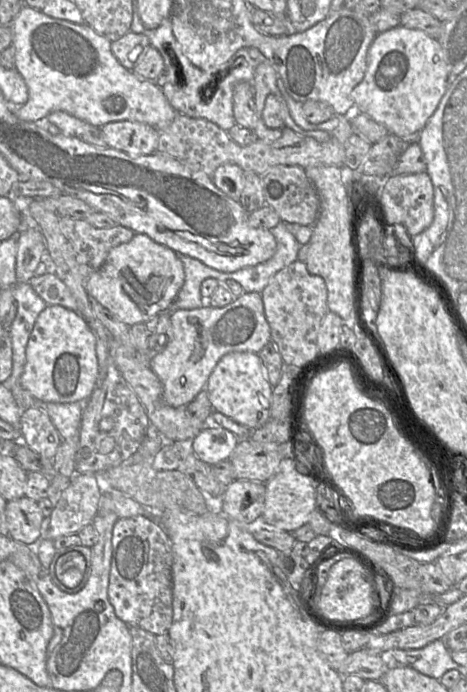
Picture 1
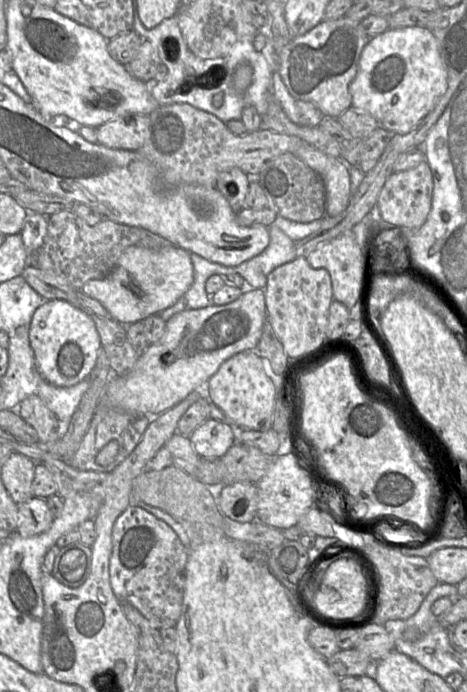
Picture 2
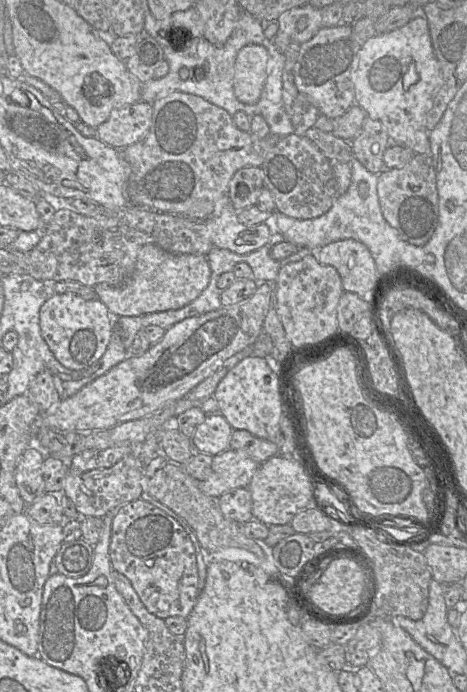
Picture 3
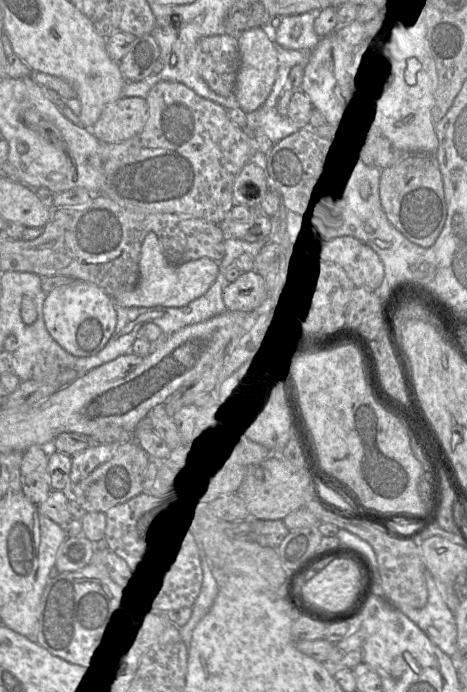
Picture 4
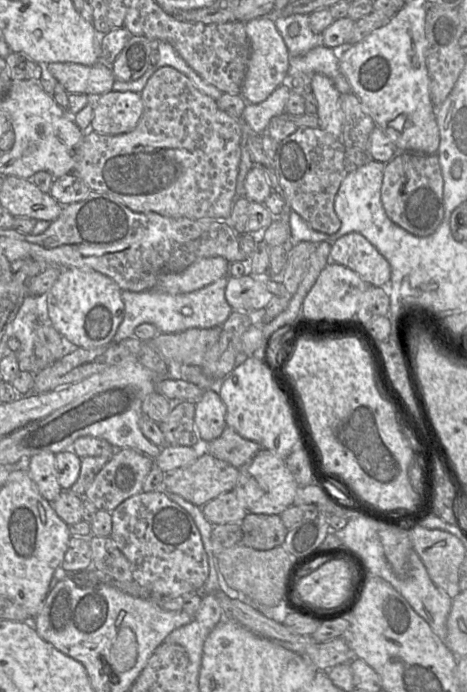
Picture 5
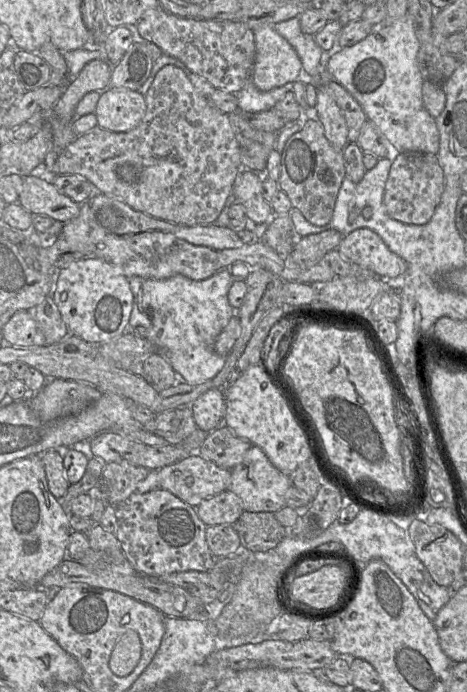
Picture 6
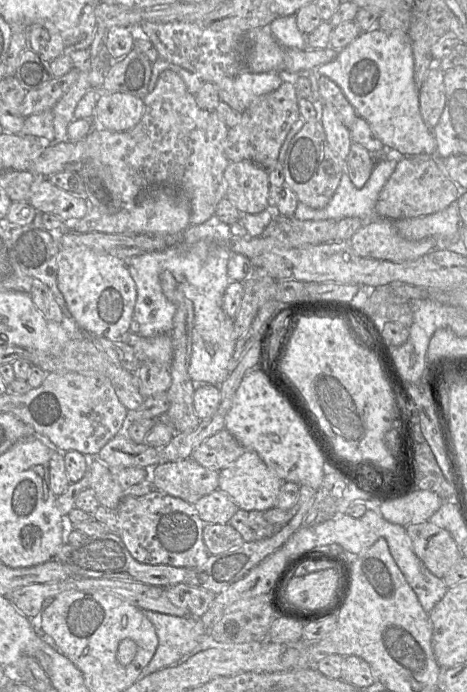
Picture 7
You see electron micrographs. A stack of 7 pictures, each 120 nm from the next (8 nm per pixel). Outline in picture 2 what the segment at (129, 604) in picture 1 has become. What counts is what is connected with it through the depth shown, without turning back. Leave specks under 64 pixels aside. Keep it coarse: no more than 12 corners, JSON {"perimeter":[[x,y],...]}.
{"perimeter":[[129,505],[110,583],[157,629],[182,611],[188,549]]}

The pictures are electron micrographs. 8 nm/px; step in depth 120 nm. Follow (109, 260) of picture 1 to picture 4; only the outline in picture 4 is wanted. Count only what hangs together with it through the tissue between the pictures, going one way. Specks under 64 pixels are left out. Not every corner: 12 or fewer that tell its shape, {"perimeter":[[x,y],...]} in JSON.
{"perimeter":[[145,236],[135,288],[123,307],[183,307],[204,295],[220,267],[210,258],[170,263]]}

